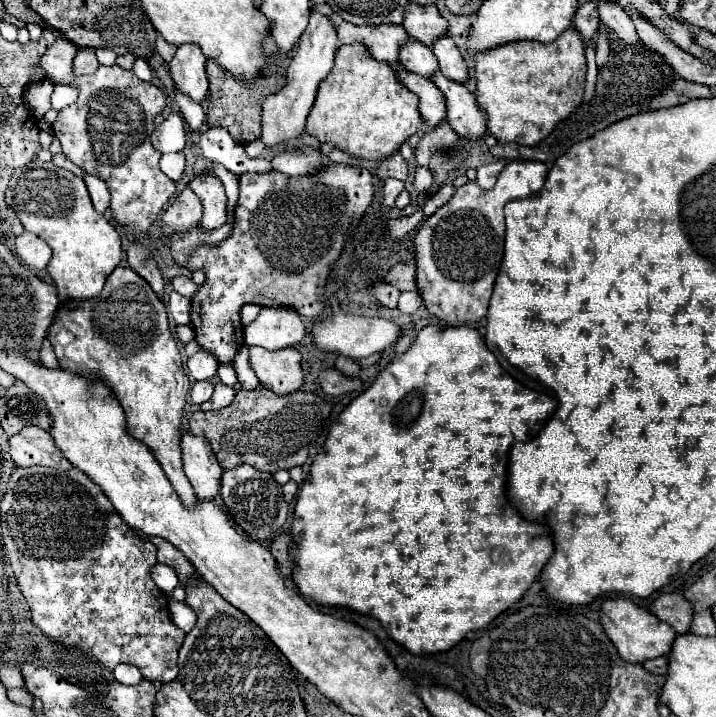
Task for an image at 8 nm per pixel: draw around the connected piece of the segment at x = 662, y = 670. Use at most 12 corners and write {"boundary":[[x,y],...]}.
{"boundary":[[666,656],[642,662],[650,674],[666,674]]}

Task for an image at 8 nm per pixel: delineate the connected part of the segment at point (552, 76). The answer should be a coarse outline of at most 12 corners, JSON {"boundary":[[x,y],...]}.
{"boundary":[[576,28],[476,56],[498,142],[540,144],[582,102]]}

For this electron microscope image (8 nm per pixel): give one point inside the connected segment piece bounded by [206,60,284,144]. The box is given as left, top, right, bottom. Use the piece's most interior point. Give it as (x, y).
(234, 104)

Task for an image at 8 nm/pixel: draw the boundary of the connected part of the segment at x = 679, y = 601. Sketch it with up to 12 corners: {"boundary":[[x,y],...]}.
{"boundary":[[660,594],[648,610],[678,634],[690,630],[682,594]]}

